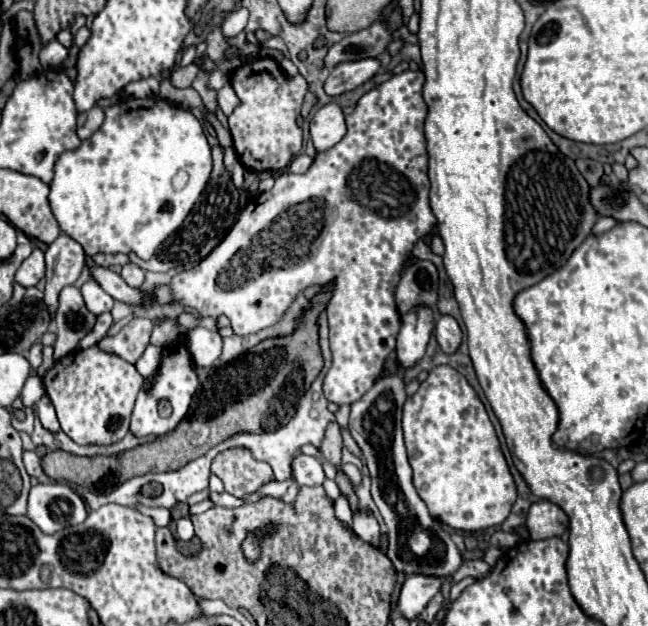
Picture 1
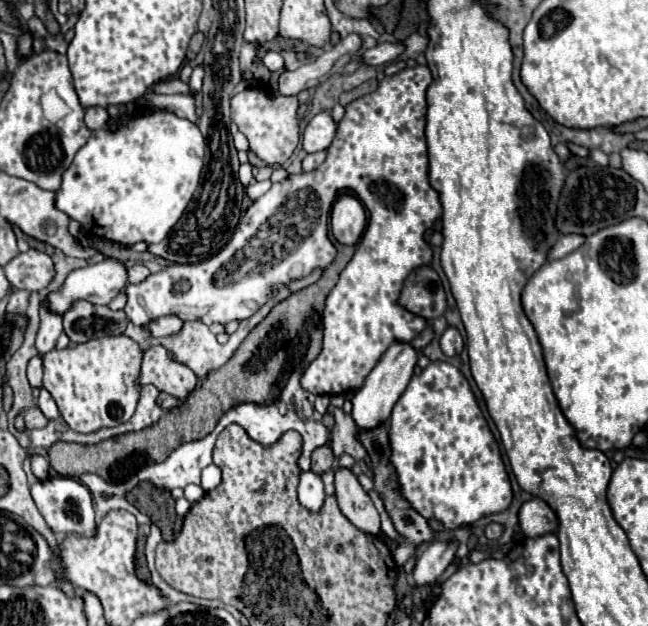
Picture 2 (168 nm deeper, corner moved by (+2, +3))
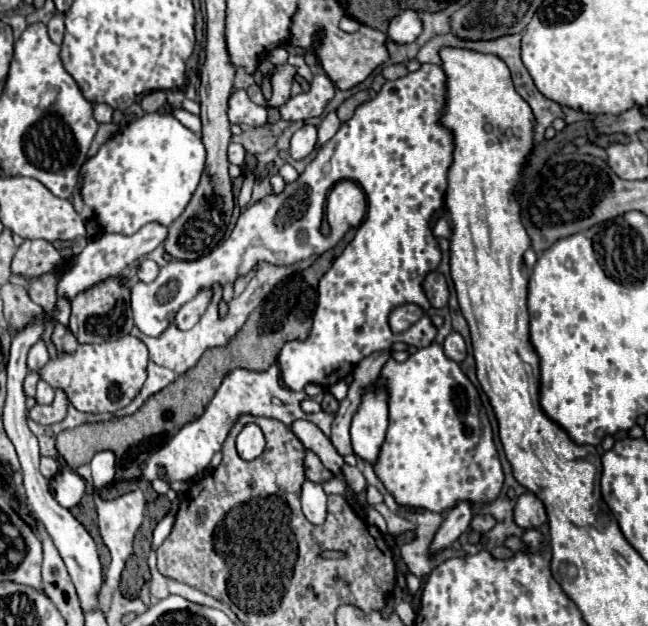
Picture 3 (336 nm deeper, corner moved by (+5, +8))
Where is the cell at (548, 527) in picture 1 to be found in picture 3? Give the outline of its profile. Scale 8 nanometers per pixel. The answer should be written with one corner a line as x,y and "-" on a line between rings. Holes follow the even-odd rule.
526,492
518,498
514,506
514,522
520,528
540,528
546,520
546,508
540,498
536,498
532,492

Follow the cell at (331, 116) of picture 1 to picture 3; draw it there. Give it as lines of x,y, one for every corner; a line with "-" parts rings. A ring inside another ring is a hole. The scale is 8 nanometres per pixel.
304,124
300,130
296,130
290,140
290,156
294,160
306,158
316,146
316,136
318,136
318,126
314,124

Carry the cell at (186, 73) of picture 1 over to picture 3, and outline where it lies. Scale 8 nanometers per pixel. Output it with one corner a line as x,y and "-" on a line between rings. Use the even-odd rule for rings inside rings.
164,90
148,92
148,94
142,98
142,102
140,102
140,106
142,106
144,112
156,112
156,110
162,108
164,104
166,104
166,92
164,92

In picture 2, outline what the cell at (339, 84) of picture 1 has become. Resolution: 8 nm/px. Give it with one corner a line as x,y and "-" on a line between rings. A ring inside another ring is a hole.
381,43
381,45
365,51
363,61
367,61
369,65
383,65
383,63
395,61
403,51
405,51
403,43

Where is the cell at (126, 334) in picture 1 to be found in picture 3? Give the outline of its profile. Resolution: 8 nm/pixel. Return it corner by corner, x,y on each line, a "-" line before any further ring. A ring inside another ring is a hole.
202,290
194,300
186,302
186,304
176,312
176,316
174,316
174,326
176,326
178,330
190,330
190,328
200,320
200,316
204,314
210,298
212,298
212,292
210,292
210,290

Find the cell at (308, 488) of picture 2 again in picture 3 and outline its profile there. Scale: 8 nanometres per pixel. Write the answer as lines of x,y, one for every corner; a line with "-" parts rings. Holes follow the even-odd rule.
306,480
302,484
302,510
312,524
322,524
326,518
326,492
320,484

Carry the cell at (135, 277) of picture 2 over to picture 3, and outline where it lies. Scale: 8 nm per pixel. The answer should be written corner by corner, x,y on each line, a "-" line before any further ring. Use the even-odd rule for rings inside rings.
142,260
138,266
138,280
152,282
158,274
158,264
154,260

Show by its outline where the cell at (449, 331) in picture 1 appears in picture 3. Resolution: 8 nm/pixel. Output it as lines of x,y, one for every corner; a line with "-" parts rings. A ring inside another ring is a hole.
450,332
444,340
444,352
448,354
448,358
452,358
454,362
462,362
466,358
466,344
464,338
458,332

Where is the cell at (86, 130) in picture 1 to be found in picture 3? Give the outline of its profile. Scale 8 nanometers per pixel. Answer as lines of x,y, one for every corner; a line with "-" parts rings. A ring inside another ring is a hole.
94,104
94,120
96,122
110,122
112,120
112,108
108,104

